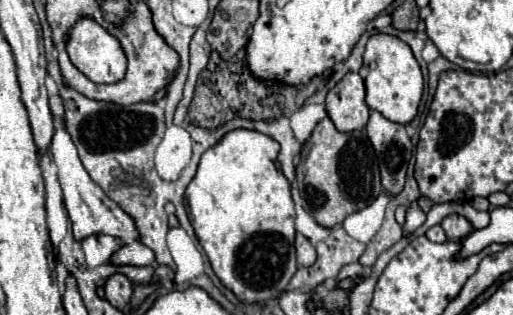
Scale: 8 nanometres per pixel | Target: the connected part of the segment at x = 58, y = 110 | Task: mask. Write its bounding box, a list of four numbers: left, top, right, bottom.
[50,95,154,265]

